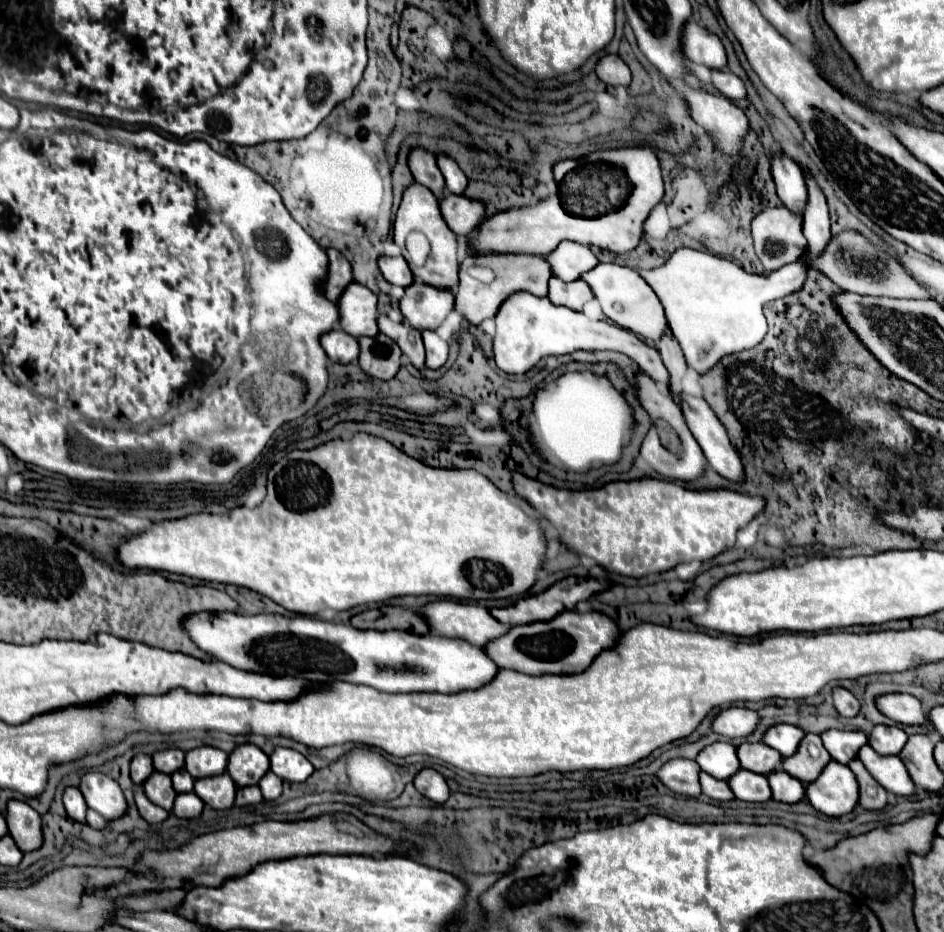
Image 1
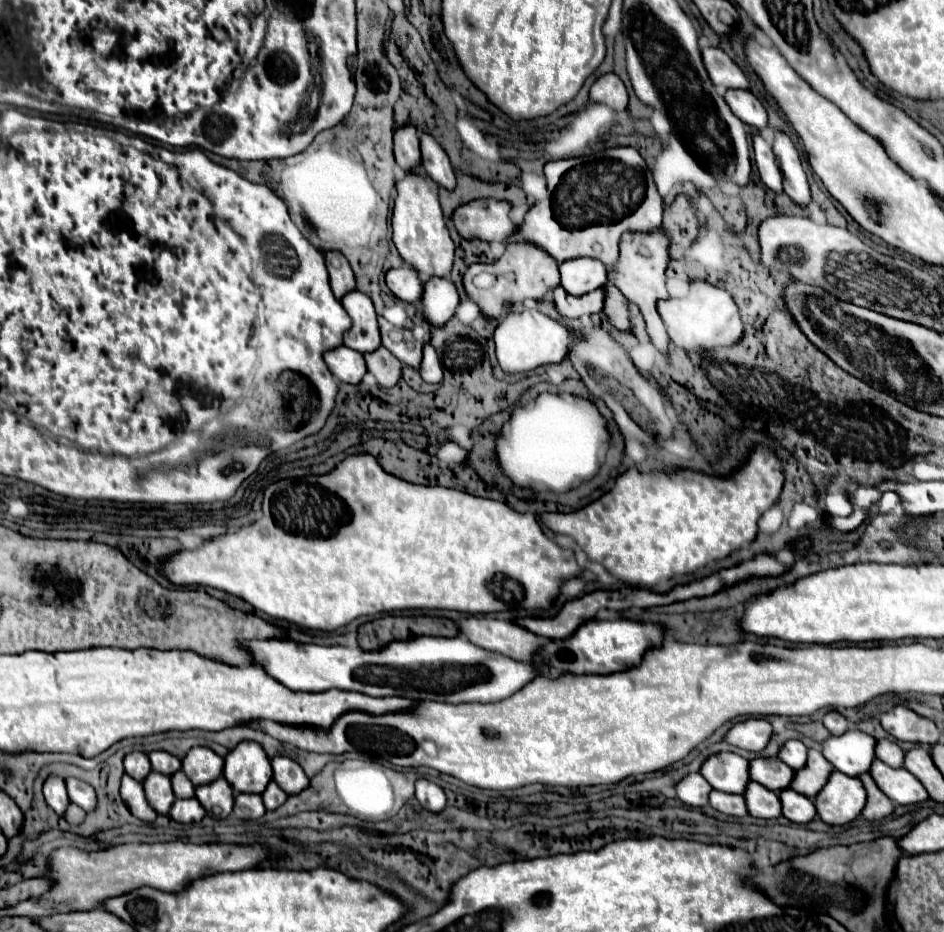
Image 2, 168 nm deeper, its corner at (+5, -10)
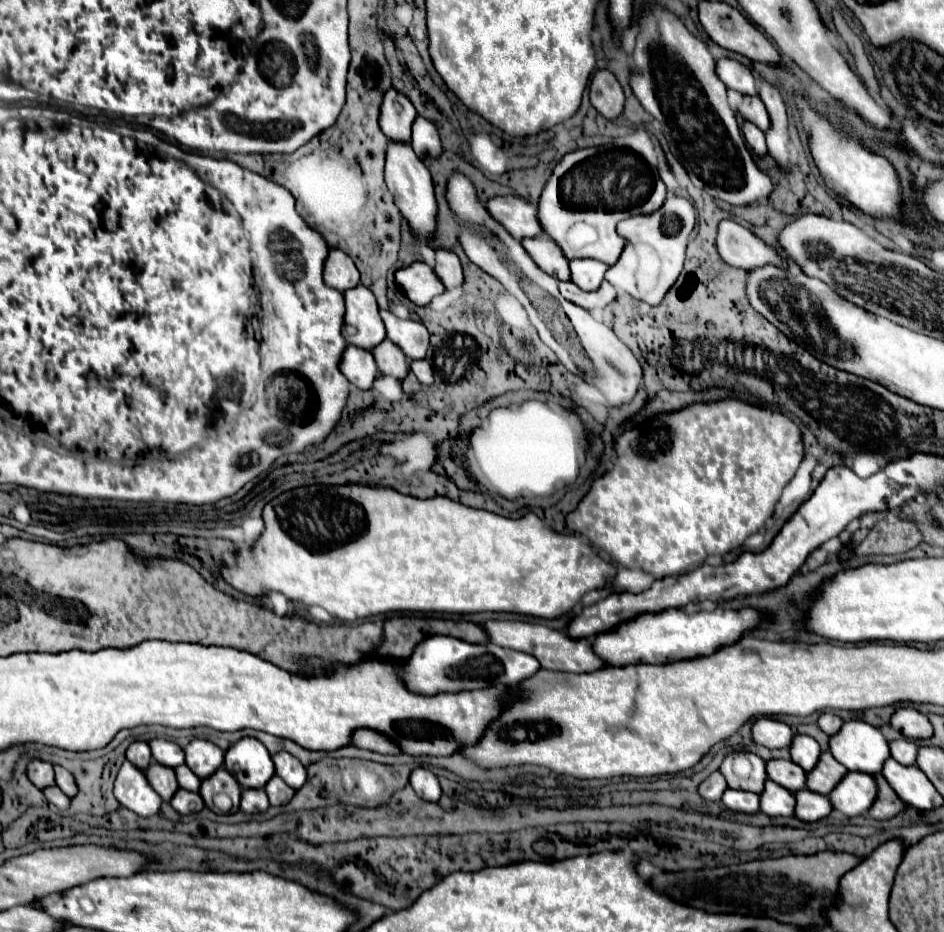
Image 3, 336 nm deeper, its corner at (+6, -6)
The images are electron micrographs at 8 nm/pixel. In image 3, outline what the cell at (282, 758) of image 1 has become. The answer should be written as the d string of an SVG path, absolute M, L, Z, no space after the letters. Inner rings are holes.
M278 752L272 756L274 766L276 766L276 774L280 778L284 778L284 782L288 782L288 786L292 786L294 790L298 790L304 782L306 782L306 768L302 766L302 762L288 754L288 752Z

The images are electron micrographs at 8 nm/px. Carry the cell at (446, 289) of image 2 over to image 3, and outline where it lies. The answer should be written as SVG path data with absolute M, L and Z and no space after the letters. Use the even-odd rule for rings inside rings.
M438 250L436 252L436 266L434 266L436 276L440 278L440 282L444 284L446 290L452 288L460 288L464 282L464 274L462 274L462 266L460 260L454 252L450 250Z

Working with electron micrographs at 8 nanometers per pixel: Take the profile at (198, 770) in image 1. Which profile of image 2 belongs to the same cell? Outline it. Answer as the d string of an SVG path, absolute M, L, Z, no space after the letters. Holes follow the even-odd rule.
M191 748L183 758L183 772L195 786L209 784L223 774L223 758L211 748Z

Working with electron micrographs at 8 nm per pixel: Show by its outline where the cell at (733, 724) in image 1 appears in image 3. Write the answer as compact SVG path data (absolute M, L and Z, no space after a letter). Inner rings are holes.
M758 718L752 724L752 740L766 748L788 748L792 742L792 730L784 722L772 718Z

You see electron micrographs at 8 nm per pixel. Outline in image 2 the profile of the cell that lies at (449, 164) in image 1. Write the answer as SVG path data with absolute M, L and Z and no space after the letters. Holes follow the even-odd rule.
M421 134L421 166L439 186L447 190L455 188L455 174L449 156L431 134Z

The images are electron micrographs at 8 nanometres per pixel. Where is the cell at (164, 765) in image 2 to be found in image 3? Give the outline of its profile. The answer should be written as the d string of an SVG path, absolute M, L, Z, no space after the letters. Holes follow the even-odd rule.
M152 740L150 742L150 748L152 748L152 758L158 764L164 764L168 768L176 768L176 766L184 764L184 752L174 742L168 742L168 740Z

